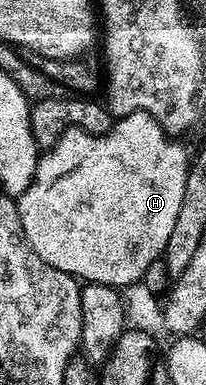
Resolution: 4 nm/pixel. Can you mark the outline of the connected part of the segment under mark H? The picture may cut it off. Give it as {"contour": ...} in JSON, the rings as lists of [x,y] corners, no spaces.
{"contour":[[[141,110],[116,118],[105,134],[68,130],[35,159],[32,183],[16,202],[30,248],[50,268],[58,268],[58,272],[66,272],[84,284],[97,282],[125,288],[131,282],[139,283],[163,255],[186,192],[190,154],[174,142],[177,141],[170,140],[159,124]]]}

